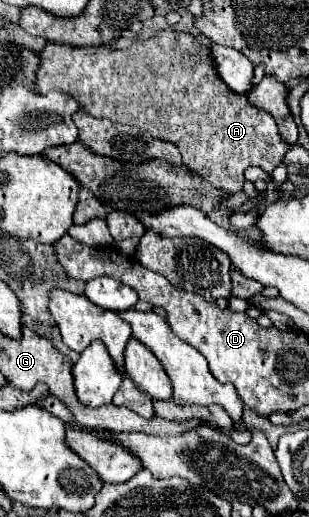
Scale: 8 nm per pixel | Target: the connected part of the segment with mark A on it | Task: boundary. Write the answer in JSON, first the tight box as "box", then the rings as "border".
{"box":[35,30,289,194],"border":[[[161,30],[157,32],[153,38],[147,38],[147,40],[139,40],[135,42],[131,48],[127,50],[113,50],[109,46],[89,46],[89,48],[69,48],[69,46],[61,46],[61,44],[47,44],[43,50],[37,52],[37,56],[41,58],[39,60],[39,66],[37,66],[37,86],[35,90],[39,94],[47,94],[51,90],[59,90],[59,92],[65,92],[69,96],[73,96],[77,100],[77,104],[81,106],[83,112],[95,116],[95,118],[109,118],[111,122],[121,122],[121,124],[131,124],[131,126],[137,126],[137,128],[143,128],[143,130],[149,130],[155,138],[163,138],[167,142],[173,142],[177,146],[177,150],[181,152],[183,156],[183,162],[193,170],[197,172],[201,178],[205,178],[209,184],[213,184],[215,188],[219,190],[225,190],[229,194],[235,194],[235,192],[241,192],[243,190],[243,172],[249,168],[249,166],[259,166],[263,168],[265,172],[273,172],[281,160],[283,160],[283,154],[289,150],[289,146],[285,146],[285,142],[281,142],[281,136],[277,134],[277,124],[273,122],[271,114],[265,114],[263,110],[255,110],[255,106],[249,106],[247,102],[247,96],[245,94],[233,94],[231,90],[227,90],[227,86],[221,82],[221,78],[217,78],[217,74],[213,74],[213,66],[209,66],[209,54],[205,54],[205,44],[197,44],[189,34],[179,34],[175,30]]]}

